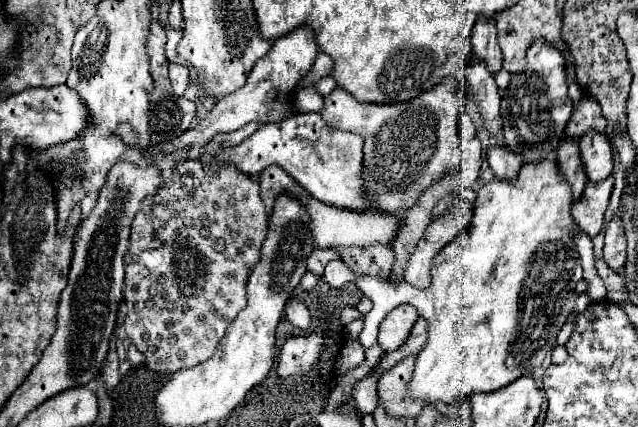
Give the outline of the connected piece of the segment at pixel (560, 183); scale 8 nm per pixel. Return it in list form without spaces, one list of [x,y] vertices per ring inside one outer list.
[[[539,161],[539,163],[525,163],[517,175],[517,179],[513,181],[503,181],[503,179],[497,179],[493,177],[489,183],[485,183],[479,191],[477,191],[477,199],[475,199],[475,207],[473,207],[473,219],[469,223],[469,227],[459,233],[435,259],[433,259],[433,265],[431,265],[431,285],[425,291],[419,291],[419,289],[413,289],[409,283],[405,281],[397,281],[397,283],[391,283],[391,281],[381,281],[381,279],[375,279],[375,277],[353,277],[351,271],[341,263],[341,261],[329,261],[327,263],[327,269],[323,273],[323,279],[329,283],[329,287],[341,287],[343,283],[347,281],[353,281],[357,283],[357,287],[373,301],[373,309],[371,313],[365,317],[365,329],[359,333],[359,343],[367,349],[373,345],[375,337],[377,337],[377,329],[379,329],[379,323],[383,321],[383,317],[389,313],[389,309],[395,309],[397,305],[403,305],[403,303],[409,303],[413,305],[421,317],[427,319],[428,324],[428,339],[427,345],[423,347],[423,351],[417,355],[417,363],[415,363],[415,371],[413,371],[413,379],[409,383],[409,395],[415,397],[415,399],[421,399],[425,403],[435,403],[435,401],[443,401],[443,403],[453,403],[461,397],[467,397],[471,393],[489,393],[489,391],[495,391],[495,389],[501,389],[509,383],[513,383],[515,379],[519,379],[521,375],[529,375],[533,373],[535,367],[539,367],[547,355],[547,351],[551,351],[555,347],[555,339],[557,339],[557,333],[561,331],[561,327],[565,325],[567,321],[567,315],[569,311],[575,311],[575,313],[583,313],[587,309],[587,305],[591,303],[587,293],[581,293],[577,295],[575,293],[575,285],[577,281],[581,281],[581,259],[579,259],[579,253],[577,253],[577,245],[575,245],[575,237],[577,237],[577,225],[571,217],[571,203],[573,203],[573,195],[571,195],[571,189],[569,189],[569,183],[561,177],[561,173],[557,173],[557,163],[555,161]]]

